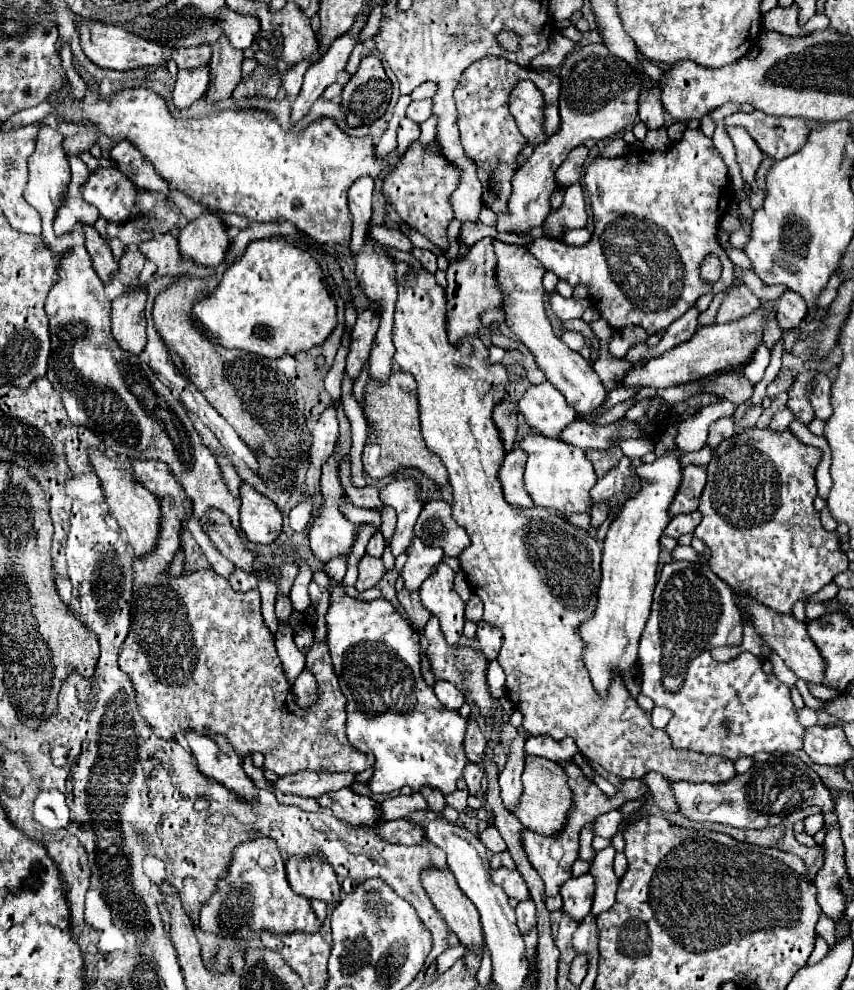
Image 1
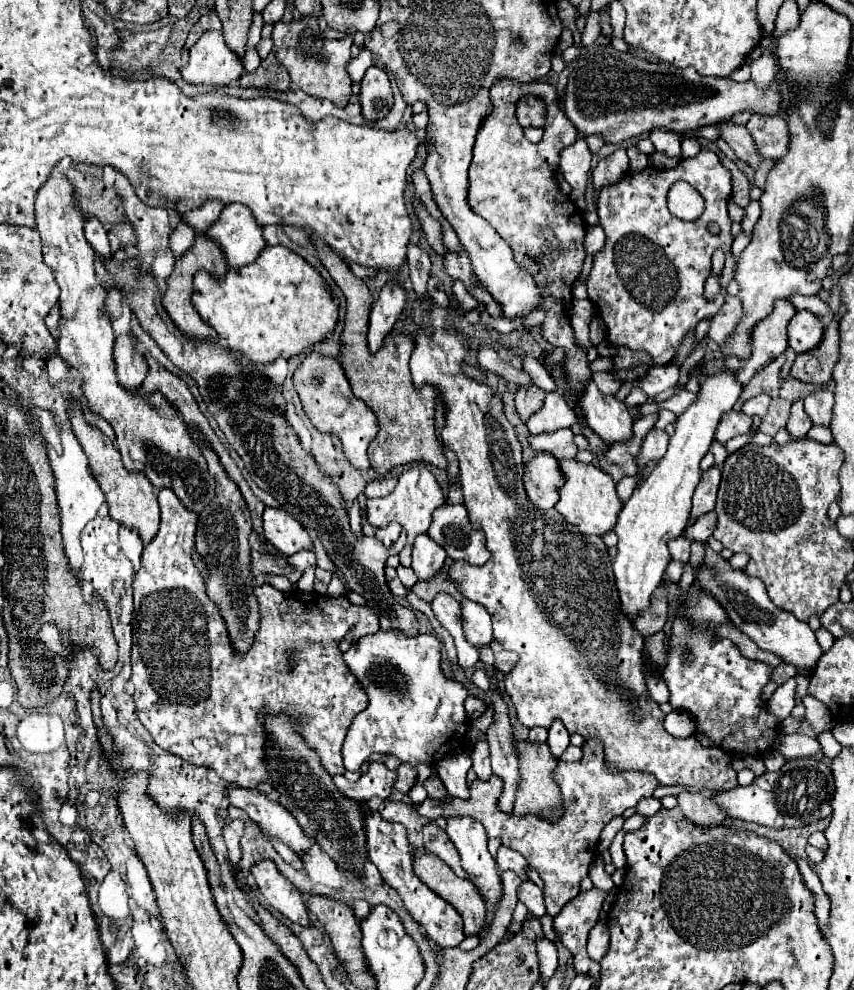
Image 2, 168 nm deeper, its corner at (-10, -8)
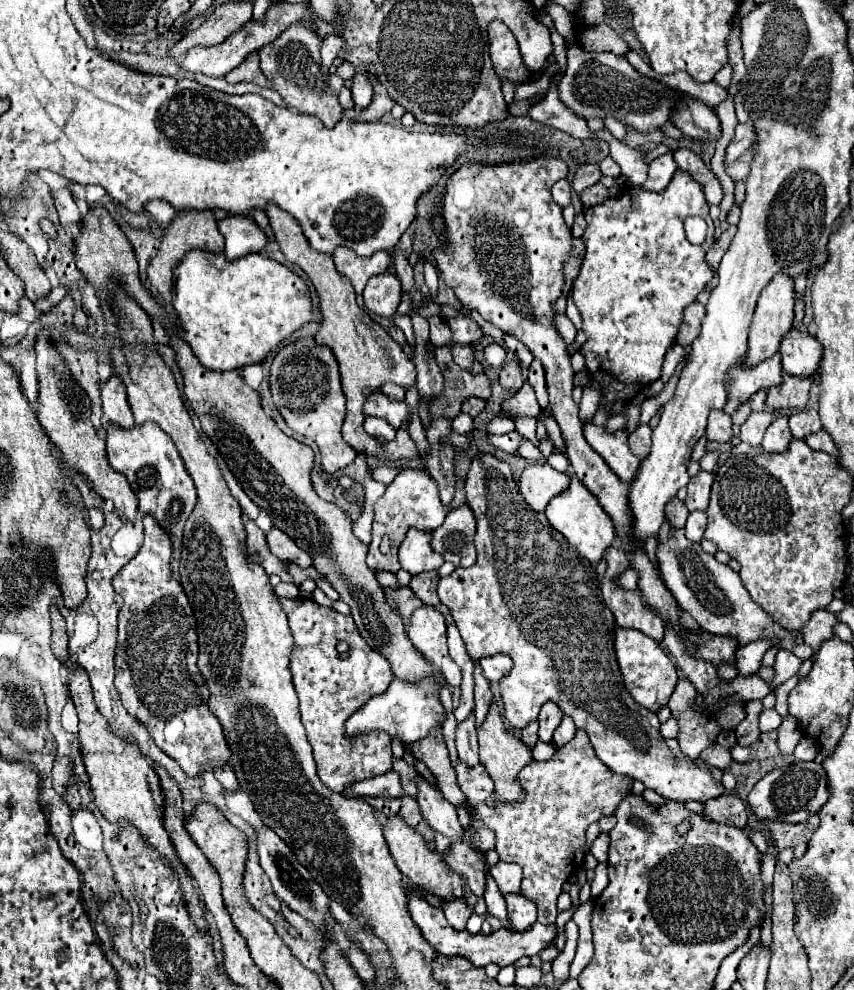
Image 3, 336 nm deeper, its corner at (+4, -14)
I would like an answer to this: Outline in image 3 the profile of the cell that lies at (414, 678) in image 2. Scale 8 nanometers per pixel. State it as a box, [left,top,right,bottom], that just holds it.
[344,677,446,745]

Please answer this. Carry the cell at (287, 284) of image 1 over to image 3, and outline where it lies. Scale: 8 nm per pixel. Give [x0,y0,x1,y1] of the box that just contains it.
[172,251,314,371]

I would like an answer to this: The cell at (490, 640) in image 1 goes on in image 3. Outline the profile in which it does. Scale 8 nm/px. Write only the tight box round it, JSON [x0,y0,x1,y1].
[478,653,512,683]

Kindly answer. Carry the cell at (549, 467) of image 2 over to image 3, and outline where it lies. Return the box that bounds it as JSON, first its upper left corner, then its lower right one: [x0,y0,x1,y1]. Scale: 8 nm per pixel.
[518,463,570,511]

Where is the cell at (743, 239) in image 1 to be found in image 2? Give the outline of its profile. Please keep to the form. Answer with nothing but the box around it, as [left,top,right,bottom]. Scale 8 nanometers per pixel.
[742,201,760,233]

